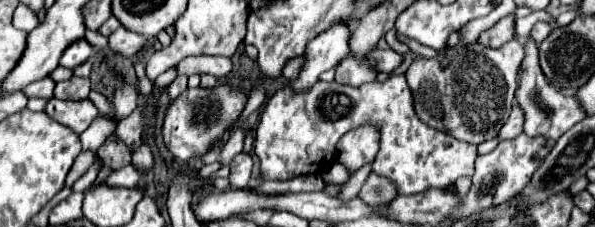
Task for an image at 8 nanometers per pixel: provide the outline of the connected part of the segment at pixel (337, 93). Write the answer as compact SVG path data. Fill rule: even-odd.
M391 75L385 83L373 81L361 87L339 85L335 81L323 83L317 81L307 95L295 95L291 89L277 91L265 105L261 113L261 121L255 131L255 153L261 159L261 175L265 181L287 181L297 175L319 173L321 169L329 167L335 157L337 141L351 129L361 125L373 125L381 133L379 153L371 165L371 173L387 177L399 195L413 195L421 193L429 187L447 187L453 185L461 175L473 175L473 161L477 157L477 147L471 143L463 143L447 133L439 133L429 125L423 125L419 117L415 117L415 107L411 101L411 89L407 85L405 75Z

